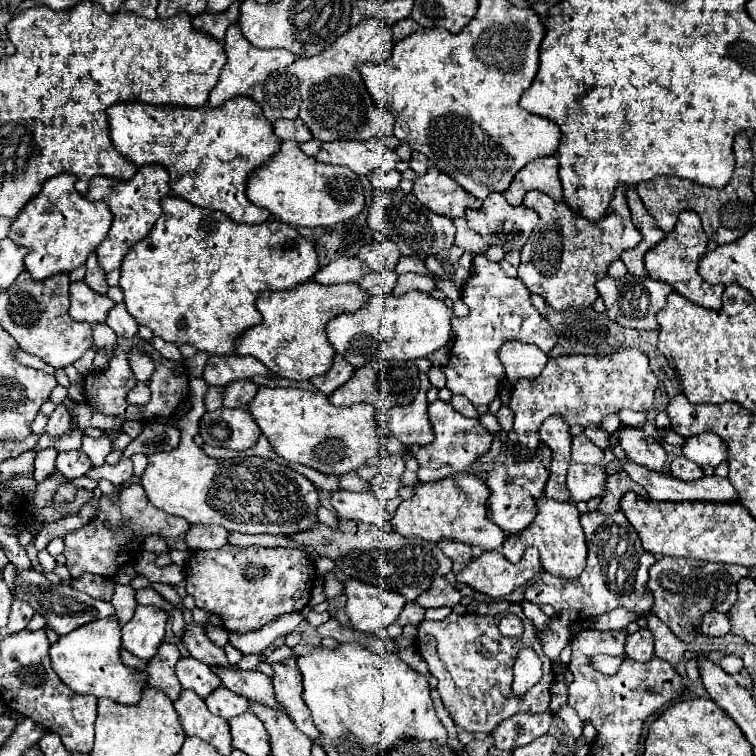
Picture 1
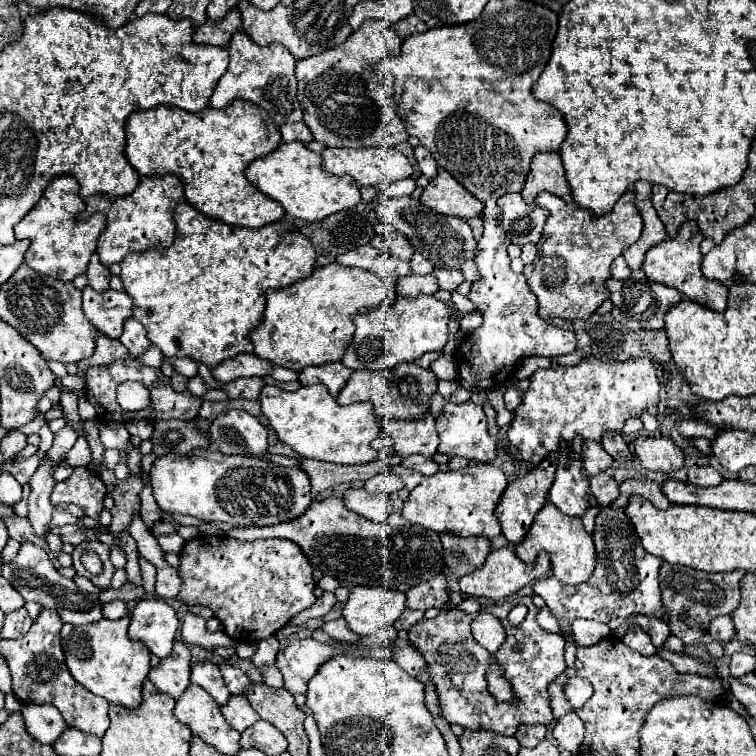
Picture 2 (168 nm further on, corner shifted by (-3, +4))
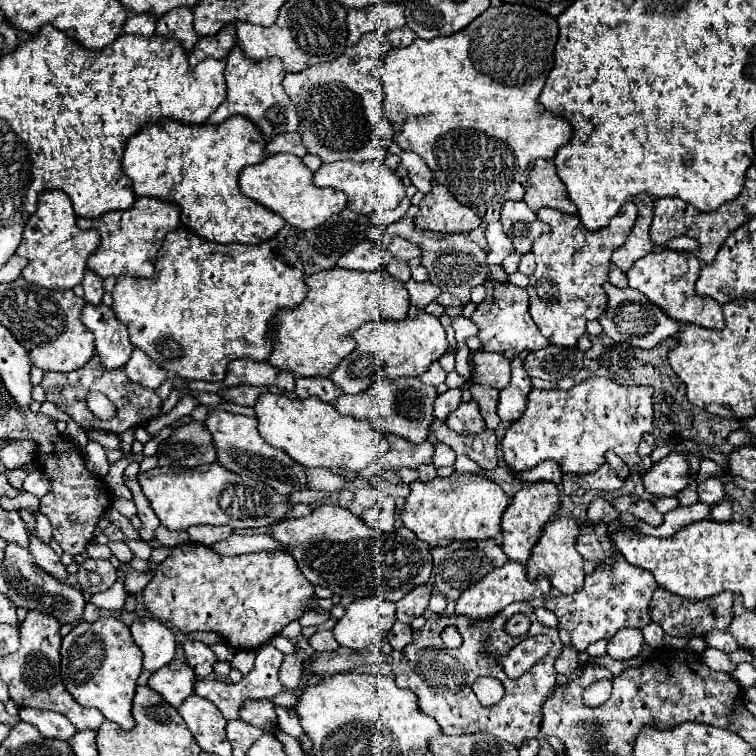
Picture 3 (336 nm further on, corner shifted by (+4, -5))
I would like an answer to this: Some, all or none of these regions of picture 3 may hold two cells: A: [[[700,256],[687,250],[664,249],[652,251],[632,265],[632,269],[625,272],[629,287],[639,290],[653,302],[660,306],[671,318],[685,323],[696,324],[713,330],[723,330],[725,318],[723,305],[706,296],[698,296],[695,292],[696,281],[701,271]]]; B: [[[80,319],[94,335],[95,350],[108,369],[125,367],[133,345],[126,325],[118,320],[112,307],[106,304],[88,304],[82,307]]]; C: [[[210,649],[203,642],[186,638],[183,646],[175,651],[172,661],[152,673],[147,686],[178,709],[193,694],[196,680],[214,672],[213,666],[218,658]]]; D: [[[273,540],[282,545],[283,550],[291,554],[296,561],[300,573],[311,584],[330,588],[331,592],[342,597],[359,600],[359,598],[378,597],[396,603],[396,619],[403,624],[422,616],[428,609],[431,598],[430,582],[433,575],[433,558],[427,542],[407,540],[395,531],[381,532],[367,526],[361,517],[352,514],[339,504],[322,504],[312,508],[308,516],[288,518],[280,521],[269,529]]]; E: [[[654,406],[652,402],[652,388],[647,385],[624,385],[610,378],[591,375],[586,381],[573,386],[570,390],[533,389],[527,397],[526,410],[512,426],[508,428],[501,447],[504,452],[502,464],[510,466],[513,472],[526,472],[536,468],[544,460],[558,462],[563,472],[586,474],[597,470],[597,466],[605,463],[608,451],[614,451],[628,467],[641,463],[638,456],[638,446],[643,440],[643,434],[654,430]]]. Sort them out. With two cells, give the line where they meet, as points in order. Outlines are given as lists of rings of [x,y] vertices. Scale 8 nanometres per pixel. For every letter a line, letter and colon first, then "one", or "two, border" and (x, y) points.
A: one
B: one
C: two, border (181, 647), (189, 666), (197, 678)
D: two, border (428, 585), (423, 584), (411, 589), (395, 602)
E: one

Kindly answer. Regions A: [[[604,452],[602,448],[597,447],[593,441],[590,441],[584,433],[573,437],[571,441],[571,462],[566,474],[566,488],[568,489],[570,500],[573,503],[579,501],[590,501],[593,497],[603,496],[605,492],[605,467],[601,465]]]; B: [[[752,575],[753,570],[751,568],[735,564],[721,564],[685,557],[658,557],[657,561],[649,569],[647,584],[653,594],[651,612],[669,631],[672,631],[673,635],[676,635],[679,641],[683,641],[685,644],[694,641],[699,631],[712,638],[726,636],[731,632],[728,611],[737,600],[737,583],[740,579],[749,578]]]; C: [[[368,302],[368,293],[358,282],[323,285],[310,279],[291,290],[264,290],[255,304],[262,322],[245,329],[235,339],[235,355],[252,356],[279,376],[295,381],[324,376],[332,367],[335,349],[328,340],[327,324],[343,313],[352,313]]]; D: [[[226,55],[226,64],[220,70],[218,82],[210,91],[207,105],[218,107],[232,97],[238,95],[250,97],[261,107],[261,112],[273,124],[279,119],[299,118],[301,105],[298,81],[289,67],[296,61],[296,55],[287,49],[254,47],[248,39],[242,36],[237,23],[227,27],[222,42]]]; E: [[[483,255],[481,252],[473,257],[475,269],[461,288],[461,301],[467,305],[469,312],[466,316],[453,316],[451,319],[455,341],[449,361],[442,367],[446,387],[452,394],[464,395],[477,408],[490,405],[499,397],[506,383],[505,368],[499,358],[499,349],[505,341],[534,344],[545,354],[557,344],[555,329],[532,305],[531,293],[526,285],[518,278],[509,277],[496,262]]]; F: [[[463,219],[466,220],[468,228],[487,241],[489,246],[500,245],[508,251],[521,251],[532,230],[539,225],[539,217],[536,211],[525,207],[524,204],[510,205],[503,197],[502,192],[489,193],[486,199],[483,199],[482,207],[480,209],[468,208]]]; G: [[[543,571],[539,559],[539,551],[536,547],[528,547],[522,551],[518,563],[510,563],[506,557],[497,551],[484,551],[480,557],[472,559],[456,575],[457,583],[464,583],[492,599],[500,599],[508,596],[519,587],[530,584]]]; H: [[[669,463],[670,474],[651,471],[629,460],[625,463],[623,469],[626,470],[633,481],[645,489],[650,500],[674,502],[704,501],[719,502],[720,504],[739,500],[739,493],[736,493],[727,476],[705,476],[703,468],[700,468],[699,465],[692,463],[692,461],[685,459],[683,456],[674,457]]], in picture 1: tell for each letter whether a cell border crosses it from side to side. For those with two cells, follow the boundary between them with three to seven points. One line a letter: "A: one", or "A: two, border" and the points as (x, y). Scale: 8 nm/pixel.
A: two, border (571, 462), (586, 464), (600, 465)
B: two, border (727, 614), (713, 609), (708, 610), (701, 616), (699, 624), (701, 630)
C: one
D: one
E: one
F: one
G: one
H: two, border (670, 474), (681, 480), (694, 480), (702, 475), (704, 476)

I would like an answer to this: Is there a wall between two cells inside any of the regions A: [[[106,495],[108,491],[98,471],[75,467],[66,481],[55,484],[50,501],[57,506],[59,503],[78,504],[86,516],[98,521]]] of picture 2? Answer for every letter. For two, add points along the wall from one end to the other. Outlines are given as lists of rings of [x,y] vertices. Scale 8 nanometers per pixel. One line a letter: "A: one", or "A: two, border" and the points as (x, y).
A: one

